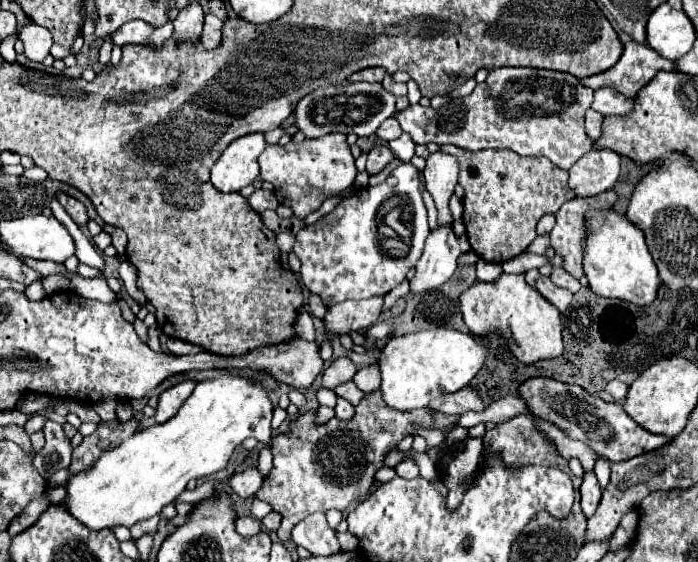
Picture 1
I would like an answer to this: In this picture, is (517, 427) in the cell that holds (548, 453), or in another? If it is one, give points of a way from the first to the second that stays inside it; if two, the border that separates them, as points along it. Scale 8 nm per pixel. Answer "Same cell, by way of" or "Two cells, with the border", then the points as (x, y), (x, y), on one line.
Same cell, by way of (535, 436)

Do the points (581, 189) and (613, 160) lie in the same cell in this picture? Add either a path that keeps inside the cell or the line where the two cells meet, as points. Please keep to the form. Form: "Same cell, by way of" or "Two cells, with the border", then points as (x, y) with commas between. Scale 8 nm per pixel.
Same cell, by way of (597, 176)

